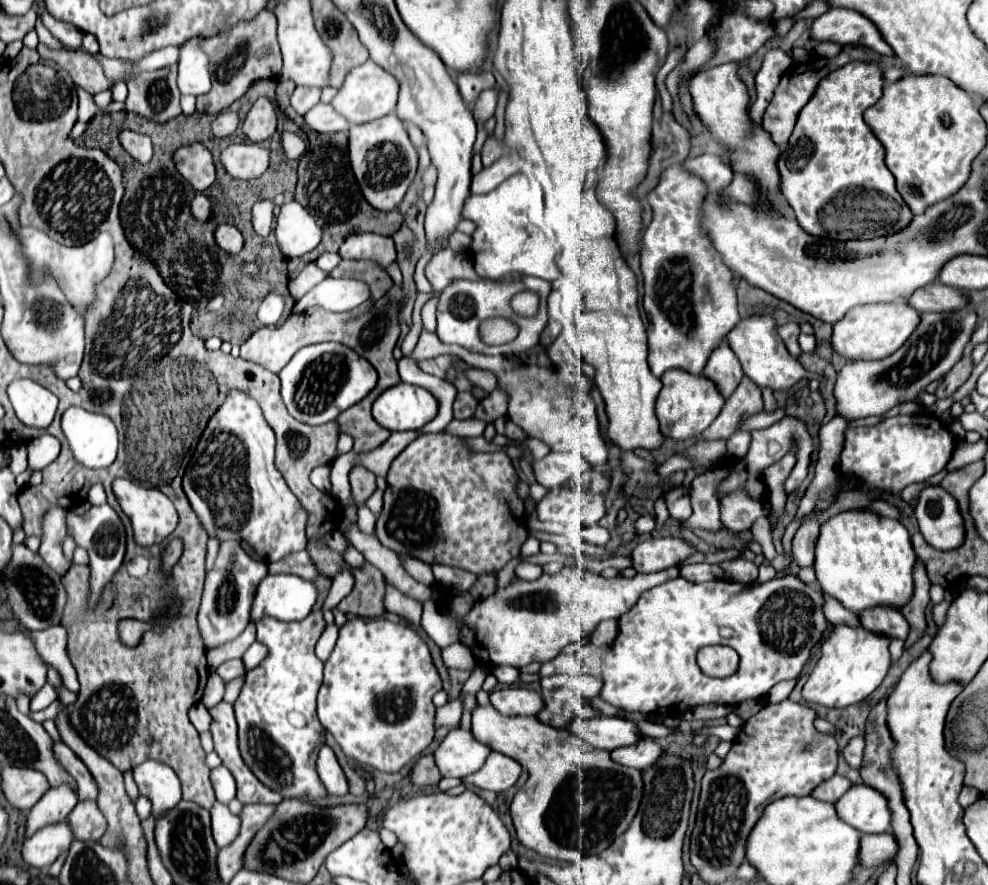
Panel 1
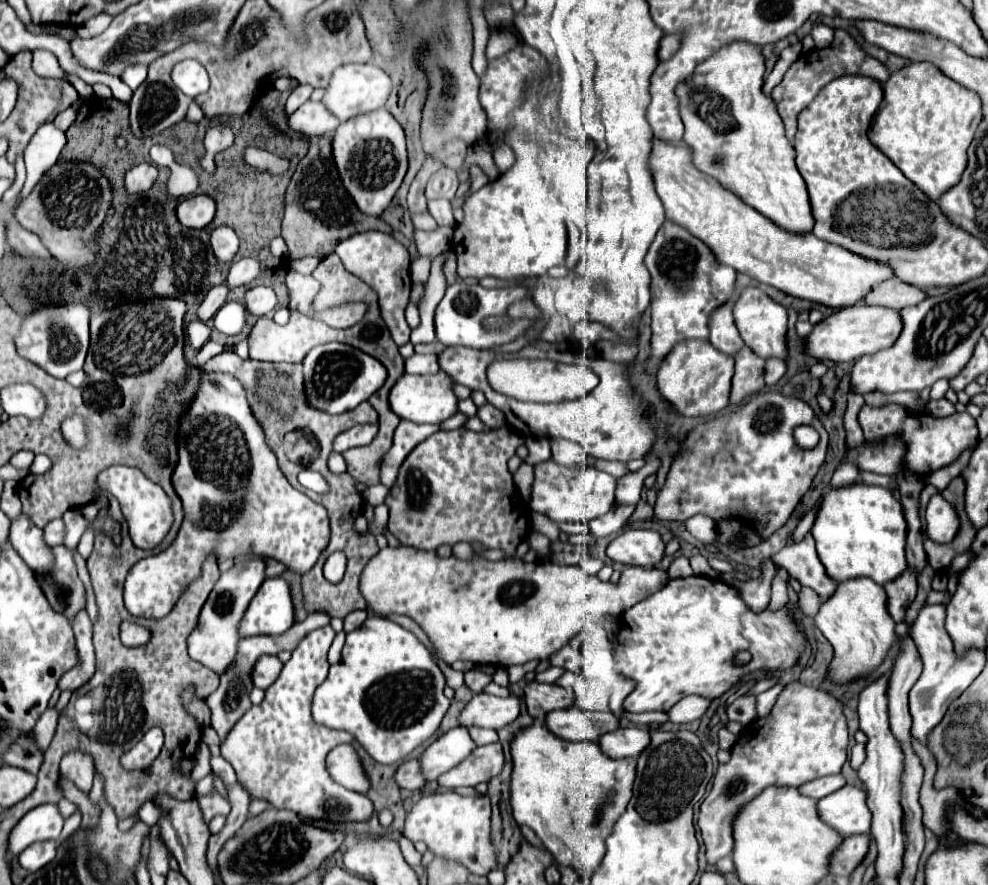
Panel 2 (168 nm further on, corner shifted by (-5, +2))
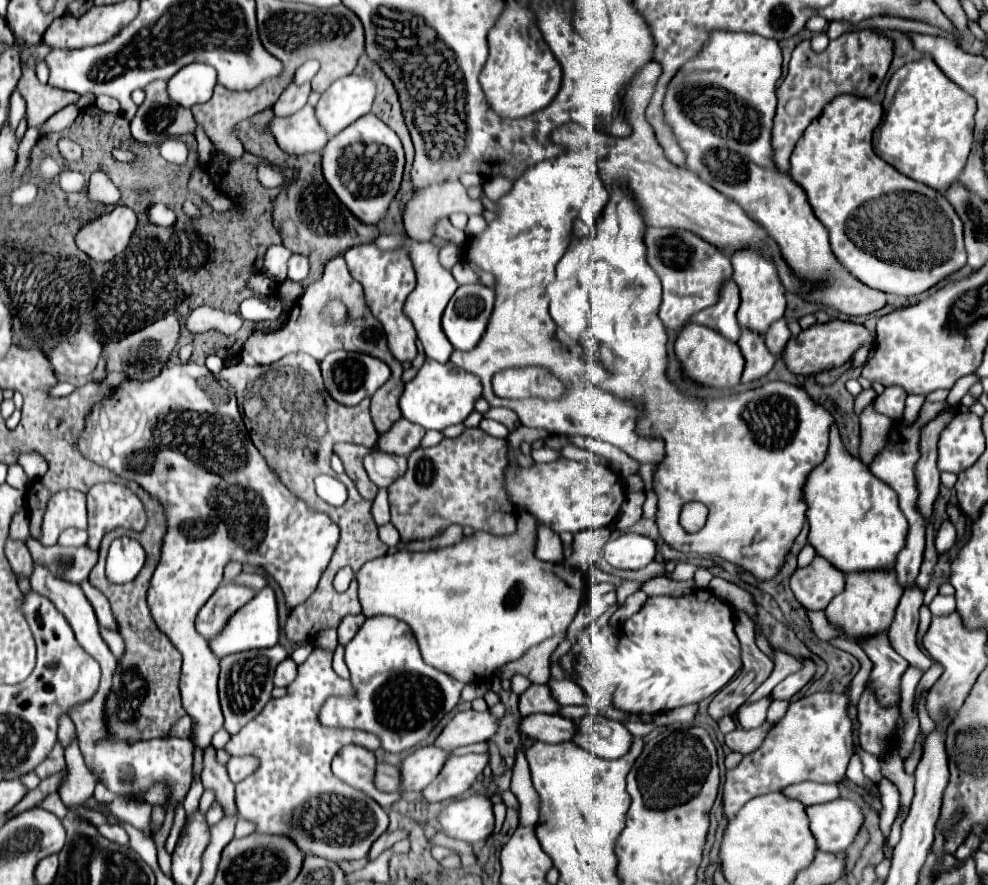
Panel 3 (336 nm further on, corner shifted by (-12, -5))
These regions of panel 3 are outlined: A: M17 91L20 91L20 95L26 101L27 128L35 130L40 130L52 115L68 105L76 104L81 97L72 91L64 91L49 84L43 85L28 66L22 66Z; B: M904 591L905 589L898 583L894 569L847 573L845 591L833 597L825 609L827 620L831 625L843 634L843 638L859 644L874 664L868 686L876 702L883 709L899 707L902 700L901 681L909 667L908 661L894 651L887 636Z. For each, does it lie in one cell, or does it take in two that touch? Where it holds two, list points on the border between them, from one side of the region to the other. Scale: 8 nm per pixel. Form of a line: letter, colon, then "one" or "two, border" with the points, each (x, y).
A: one
B: two, border (886, 633), (866, 637), (859, 643)

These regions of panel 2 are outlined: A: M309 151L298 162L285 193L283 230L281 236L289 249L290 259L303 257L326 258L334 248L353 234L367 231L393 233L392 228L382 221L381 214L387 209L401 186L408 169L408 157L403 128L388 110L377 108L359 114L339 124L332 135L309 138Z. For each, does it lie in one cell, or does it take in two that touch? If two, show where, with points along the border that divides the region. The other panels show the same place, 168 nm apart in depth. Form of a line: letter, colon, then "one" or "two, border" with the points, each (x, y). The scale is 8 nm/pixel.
A: two, border (332, 135), (330, 140), (331, 157), (341, 184), (352, 202), (362, 213), (379, 217)

